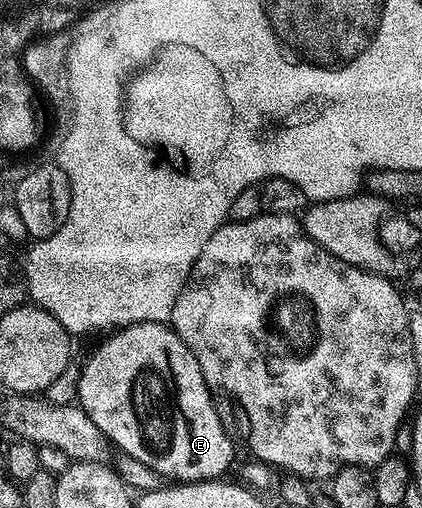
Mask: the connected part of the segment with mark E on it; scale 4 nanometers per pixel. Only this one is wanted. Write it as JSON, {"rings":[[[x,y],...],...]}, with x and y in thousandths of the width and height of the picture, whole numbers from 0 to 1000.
{"rings":[[[339,634],[336,638],[301,638],[284,650],[270,652],[220,695],[211,701],[211,711],[192,724],[192,742],[182,754],[182,787],[187,801],[209,815],[216,831],[239,848],[242,858],[261,876],[280,874],[275,880],[289,890],[299,890],[310,902],[327,904],[339,915],[374,931],[384,941],[398,941],[410,949],[445,949],[479,945],[512,945],[531,939],[533,927],[543,921],[543,911],[552,906],[552,880],[557,868],[533,843],[524,837],[524,819],[514,813],[514,803],[505,797],[507,774],[495,762],[495,754],[481,744],[481,728],[472,728],[472,713],[453,689],[424,665],[424,657],[412,654],[398,636],[370,638],[367,634]]]}

